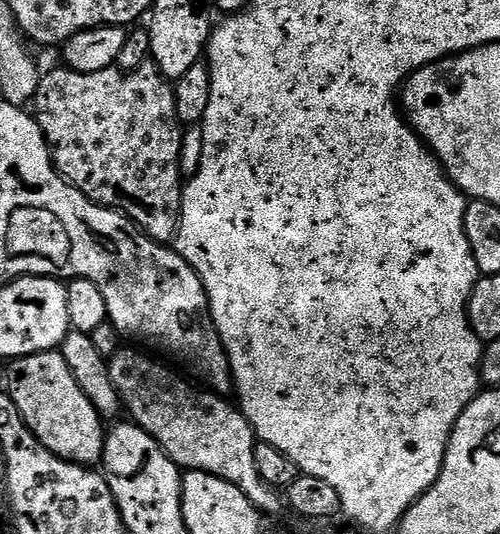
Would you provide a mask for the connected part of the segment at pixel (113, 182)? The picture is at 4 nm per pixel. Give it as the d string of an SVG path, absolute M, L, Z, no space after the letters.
M152 62L139 65L133 72L123 72L116 66L104 68L98 72L74 72L68 66L60 67L55 69L54 72L48 73L46 71L42 75L39 86L37 87L37 95L31 101L31 108L35 113L37 125L43 130L45 141L49 144L49 154L53 158L54 168L57 169L57 172L63 179L68 180L86 198L92 200L95 204L102 204L104 208L113 208L116 212L122 212L141 231L146 232L151 239L162 242L172 241L177 235L177 227L181 221L181 189L183 187L183 177L181 174L181 138L183 135L183 125L175 110L173 84L166 80L164 74Z

